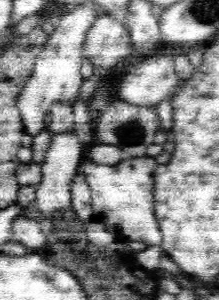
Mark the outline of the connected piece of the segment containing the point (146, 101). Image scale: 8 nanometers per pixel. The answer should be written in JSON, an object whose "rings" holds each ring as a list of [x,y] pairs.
{"rings":[[[154,55],[124,75],[115,99],[136,108],[154,108],[179,88],[175,61],[170,55]]]}

